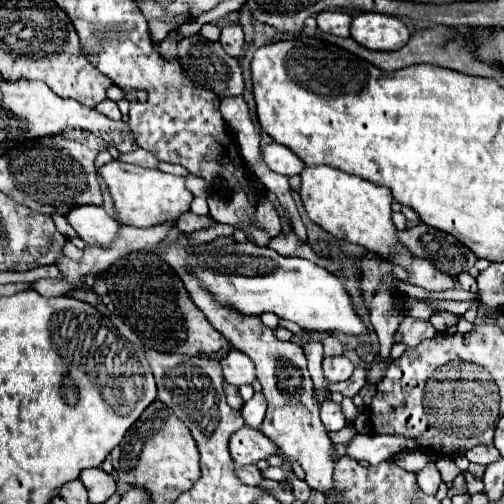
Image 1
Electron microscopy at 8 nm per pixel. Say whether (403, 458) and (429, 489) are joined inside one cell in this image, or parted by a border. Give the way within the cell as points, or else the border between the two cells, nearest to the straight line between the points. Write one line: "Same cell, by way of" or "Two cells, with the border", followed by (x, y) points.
Two cells, with the border (416, 474), (420, 473), (420, 471), (422, 471), (422, 469), (424, 469), (426, 465), (431, 465), (434, 463)

